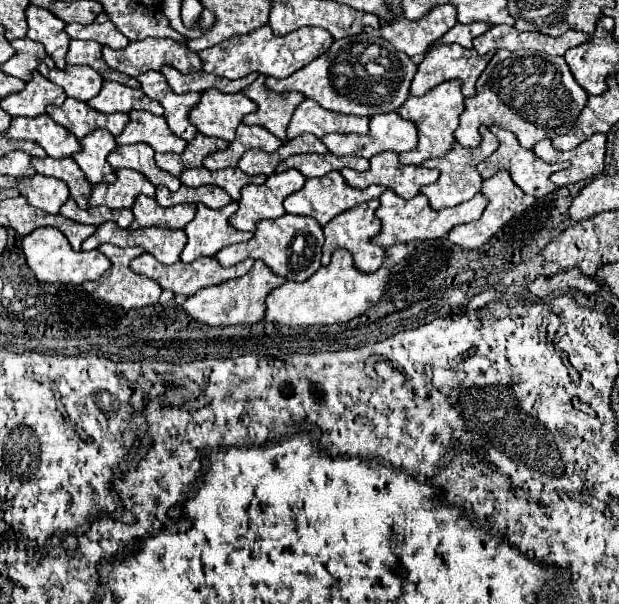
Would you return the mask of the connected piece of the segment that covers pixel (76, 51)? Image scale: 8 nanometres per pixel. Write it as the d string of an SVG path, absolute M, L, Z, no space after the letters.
M71 41L69 51L67 51L67 63L71 65L89 65L93 67L105 81L117 81L125 87L139 87L139 81L135 77L129 77L121 71L113 71L107 67L107 63L101 57L101 45L93 41Z

